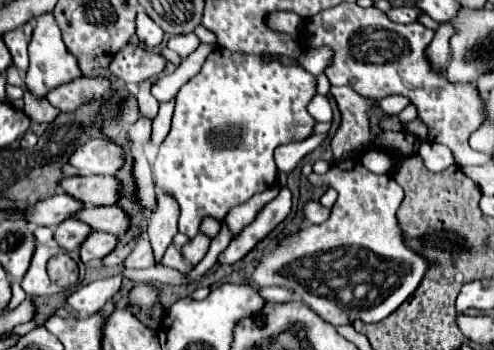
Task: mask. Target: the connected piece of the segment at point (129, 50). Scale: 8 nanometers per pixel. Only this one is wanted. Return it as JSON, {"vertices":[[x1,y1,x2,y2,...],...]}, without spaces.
{"vertices":[[128,43,118,53,118,57,114,57,110,71,116,79,120,79,128,85,138,85,144,79,160,75,164,65,166,65,166,59,162,55,146,51,136,43]]}

